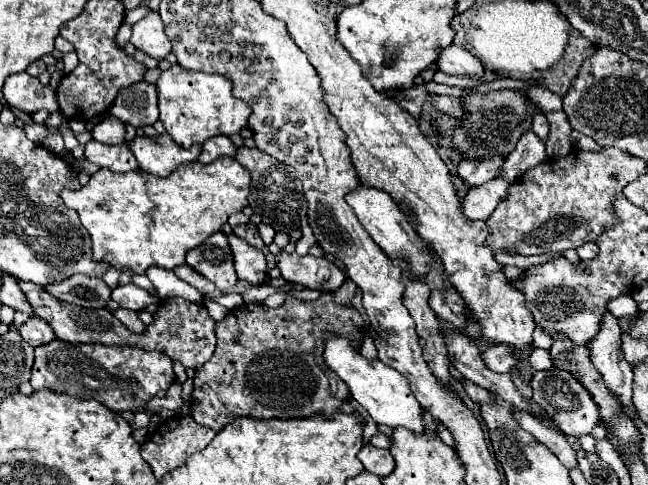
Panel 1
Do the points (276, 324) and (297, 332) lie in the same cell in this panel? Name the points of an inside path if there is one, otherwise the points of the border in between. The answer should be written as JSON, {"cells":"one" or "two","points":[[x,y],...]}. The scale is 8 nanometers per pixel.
{"cells":"one","points":[[283,324]]}

